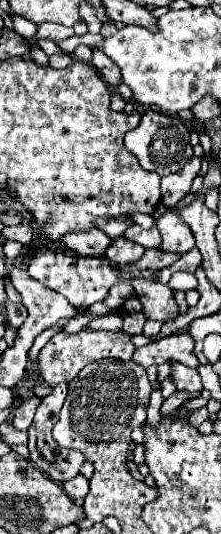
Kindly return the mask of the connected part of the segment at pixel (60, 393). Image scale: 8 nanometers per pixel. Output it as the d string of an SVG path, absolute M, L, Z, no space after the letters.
M56 384L56 386L52 388L52 392L42 398L40 406L36 408L34 422L32 422L30 430L28 430L28 436L30 436L30 440L28 440L30 460L32 460L32 464L34 464L38 470L46 472L54 482L66 482L66 480L74 478L74 476L80 472L80 466L84 464L84 454L80 454L80 452L76 452L76 450L60 448L60 446L56 444L56 440L52 438L52 426L54 426L54 422L56 422L58 416L60 416L60 408L62 408L62 404L64 404L66 394L68 394L68 386L66 386L66 384Z

